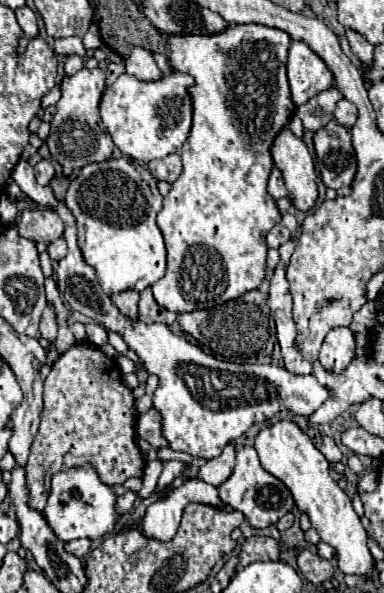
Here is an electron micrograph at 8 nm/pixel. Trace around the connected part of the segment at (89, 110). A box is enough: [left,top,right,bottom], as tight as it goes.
[45,68,115,176]

